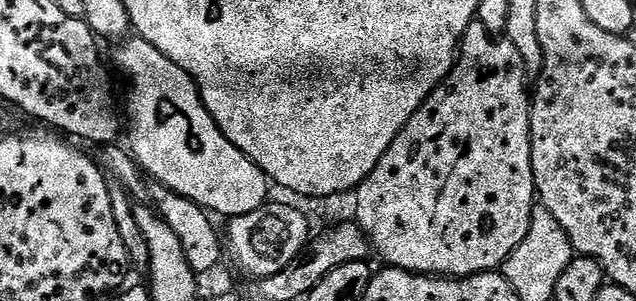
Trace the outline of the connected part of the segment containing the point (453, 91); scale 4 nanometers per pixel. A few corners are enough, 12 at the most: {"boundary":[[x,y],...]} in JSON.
{"boundary":[[477,20],[354,191],[388,267],[498,271],[537,205],[521,52]]}

